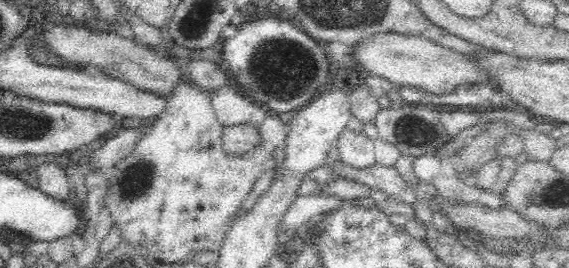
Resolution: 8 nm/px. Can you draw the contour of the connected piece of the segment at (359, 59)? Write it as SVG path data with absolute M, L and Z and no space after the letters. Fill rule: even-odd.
M378 30L374 35L358 41L352 46L352 59L368 75L387 79L392 87L410 86L426 93L448 93L460 83L486 82L486 76L459 52L453 52L424 36Z

